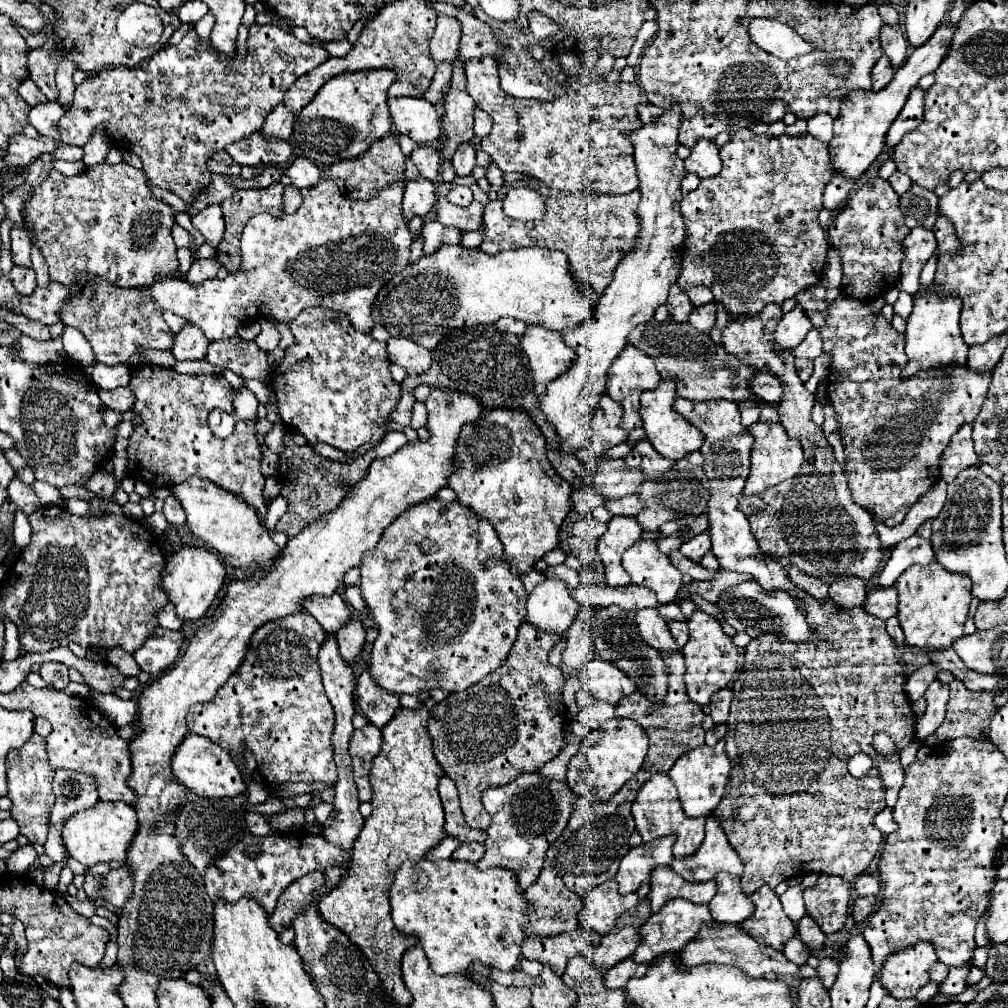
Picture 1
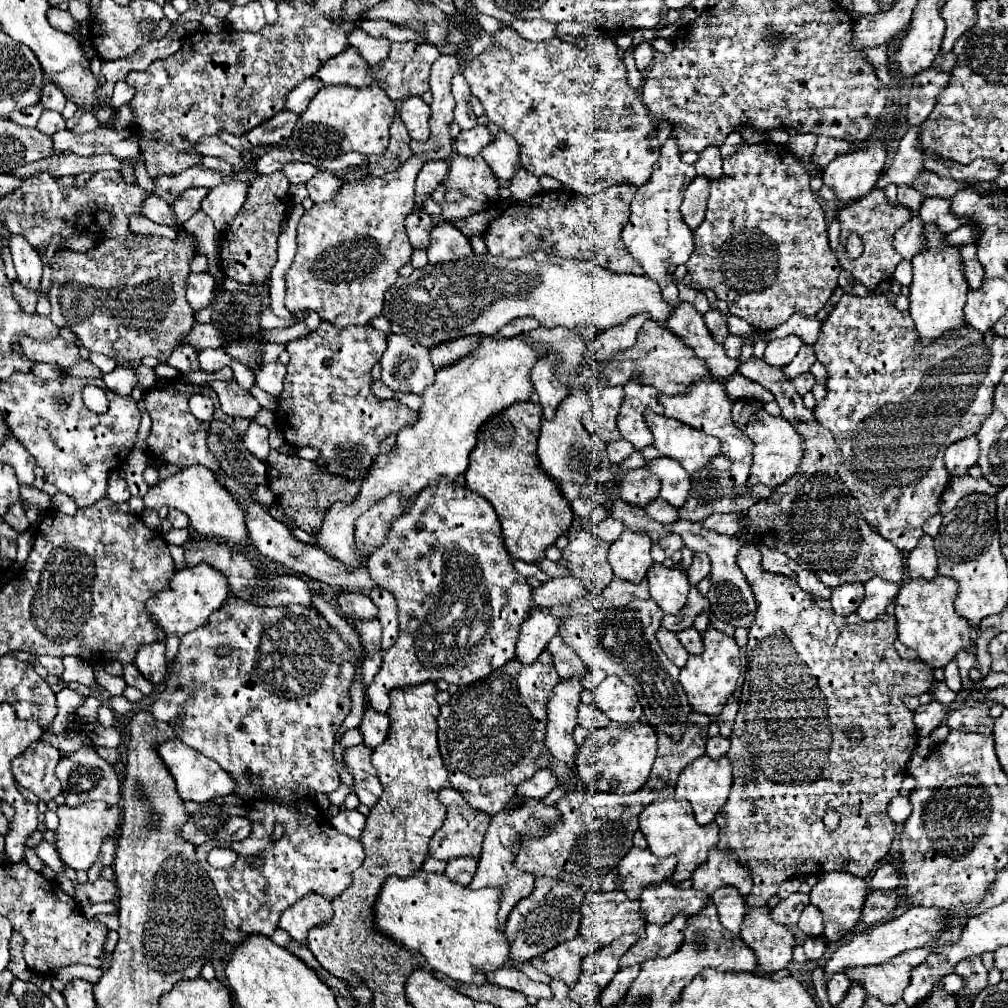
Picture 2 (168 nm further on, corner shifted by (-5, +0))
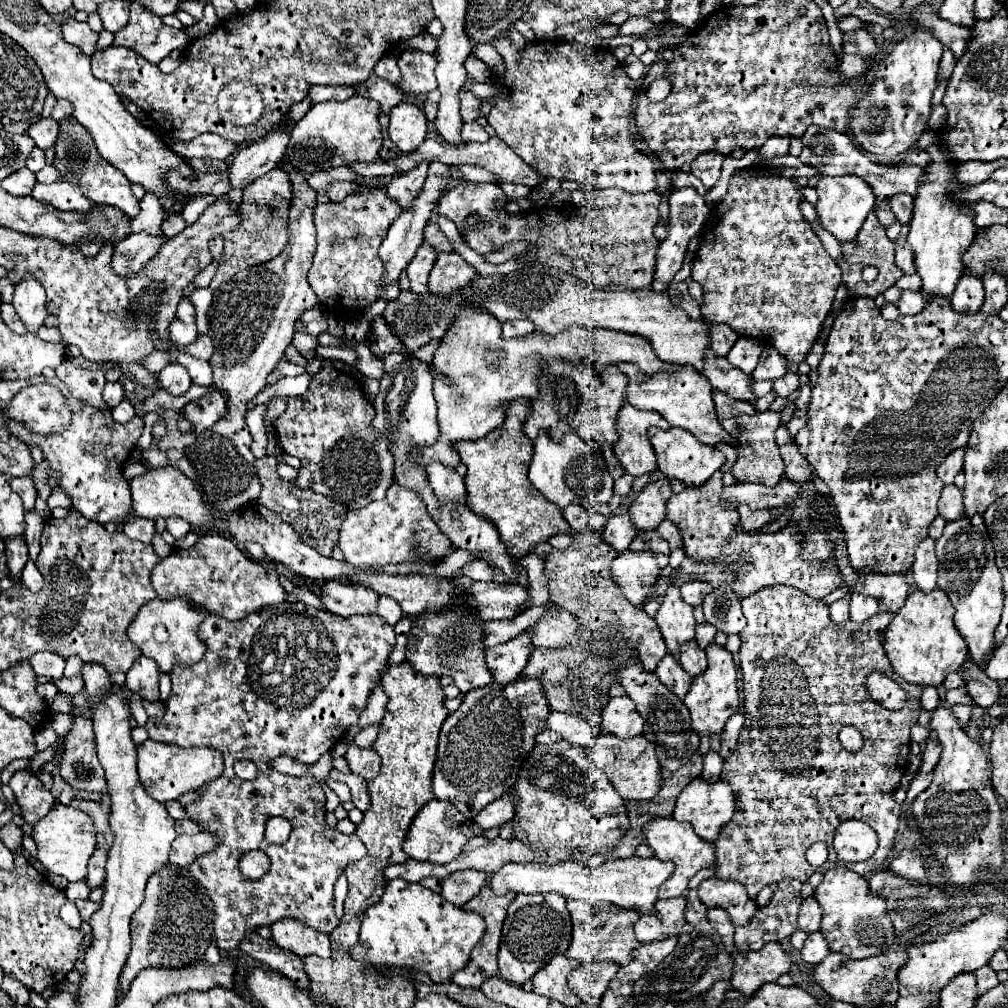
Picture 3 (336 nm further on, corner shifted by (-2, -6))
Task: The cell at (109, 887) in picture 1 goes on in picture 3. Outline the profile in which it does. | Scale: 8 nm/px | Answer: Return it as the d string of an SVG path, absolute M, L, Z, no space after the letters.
M77 900L75 906L79 908L79 916L81 916L81 920L87 922L87 920L91 918L91 914L93 914L101 904L95 904L95 902L91 902L91 900Z

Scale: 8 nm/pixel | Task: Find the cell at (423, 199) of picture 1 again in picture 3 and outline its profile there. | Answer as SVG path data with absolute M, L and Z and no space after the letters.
M421 244L421 248L415 254L415 258L407 266L411 292L415 296L425 296L427 294L427 278L429 278L429 272L431 272L435 260L437 260L437 254L431 250L431 246Z

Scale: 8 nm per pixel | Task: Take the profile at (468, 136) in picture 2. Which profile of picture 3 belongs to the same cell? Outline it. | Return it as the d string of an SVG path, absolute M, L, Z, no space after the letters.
M465 122L463 124L463 130L461 130L461 136L467 142L485 142L485 140L489 140L489 134L477 122Z

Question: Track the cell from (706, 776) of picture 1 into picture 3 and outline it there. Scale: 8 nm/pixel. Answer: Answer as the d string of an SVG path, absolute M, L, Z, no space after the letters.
M697 778L681 790L673 818L681 820L681 822L689 822L701 840L715 842L717 836L721 834L721 828L725 828L725 824L729 824L733 814L735 814L735 796L731 792L729 784L725 780L717 780L715 784L709 784L703 778Z

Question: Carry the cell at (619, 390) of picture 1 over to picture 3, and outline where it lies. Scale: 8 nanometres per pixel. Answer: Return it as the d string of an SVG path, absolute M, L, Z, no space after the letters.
M625 402L625 406L619 412L619 422L617 422L619 442L613 446L613 450L615 450L617 460L625 468L625 472L631 474L633 478L649 474L657 468L655 452L653 452L653 448L649 444L649 436L647 436L647 430L651 426L657 426L661 430L671 428L663 420L661 414L637 410Z

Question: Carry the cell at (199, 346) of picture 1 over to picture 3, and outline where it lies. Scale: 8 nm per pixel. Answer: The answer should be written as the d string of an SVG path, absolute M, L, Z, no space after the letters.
M167 364L159 374L159 384L173 396L183 396L191 386L191 376L179 364Z

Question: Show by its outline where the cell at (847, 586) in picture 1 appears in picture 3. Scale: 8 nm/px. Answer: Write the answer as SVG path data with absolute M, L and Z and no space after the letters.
M841 598L829 606L829 616L835 624L849 620L849 598Z

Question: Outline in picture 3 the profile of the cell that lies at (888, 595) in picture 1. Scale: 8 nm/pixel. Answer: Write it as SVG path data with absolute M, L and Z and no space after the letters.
M851 594L851 620L865 622L867 618L875 616L879 612L879 600L869 594Z

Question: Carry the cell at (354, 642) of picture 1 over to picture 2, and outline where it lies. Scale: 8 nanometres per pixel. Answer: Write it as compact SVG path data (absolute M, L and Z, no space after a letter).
M342 590L338 594L338 604L350 622L366 622L366 620L376 618L376 614L378 614L376 604L362 592Z

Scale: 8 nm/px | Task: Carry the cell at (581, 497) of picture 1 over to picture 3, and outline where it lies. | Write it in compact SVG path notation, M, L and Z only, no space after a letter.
M577 504L567 506L567 508L563 510L563 516L565 516L565 520L571 524L573 532L581 532L581 530L585 530L587 524L589 524L585 508L583 508L583 506L577 506Z

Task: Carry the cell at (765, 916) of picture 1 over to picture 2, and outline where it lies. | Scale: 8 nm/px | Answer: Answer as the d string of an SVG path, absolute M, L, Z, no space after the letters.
M770 906L750 908L740 930L740 936L758 958L756 972L764 974L784 970L792 962L792 952L798 944L788 926L772 922L770 910Z

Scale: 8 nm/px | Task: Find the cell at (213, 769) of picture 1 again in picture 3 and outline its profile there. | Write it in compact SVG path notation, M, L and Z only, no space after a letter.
M145 740L141 746L137 746L137 770L145 792L159 802L169 802L177 800L183 792L197 790L205 782L221 776L223 756L215 748L181 748L173 744Z

